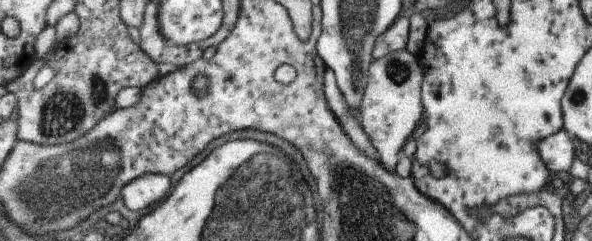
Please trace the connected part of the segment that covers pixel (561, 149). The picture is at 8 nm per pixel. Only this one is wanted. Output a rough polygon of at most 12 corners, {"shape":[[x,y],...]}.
{"shape":[[563,130],[537,142],[549,174],[568,172],[571,137]]}

